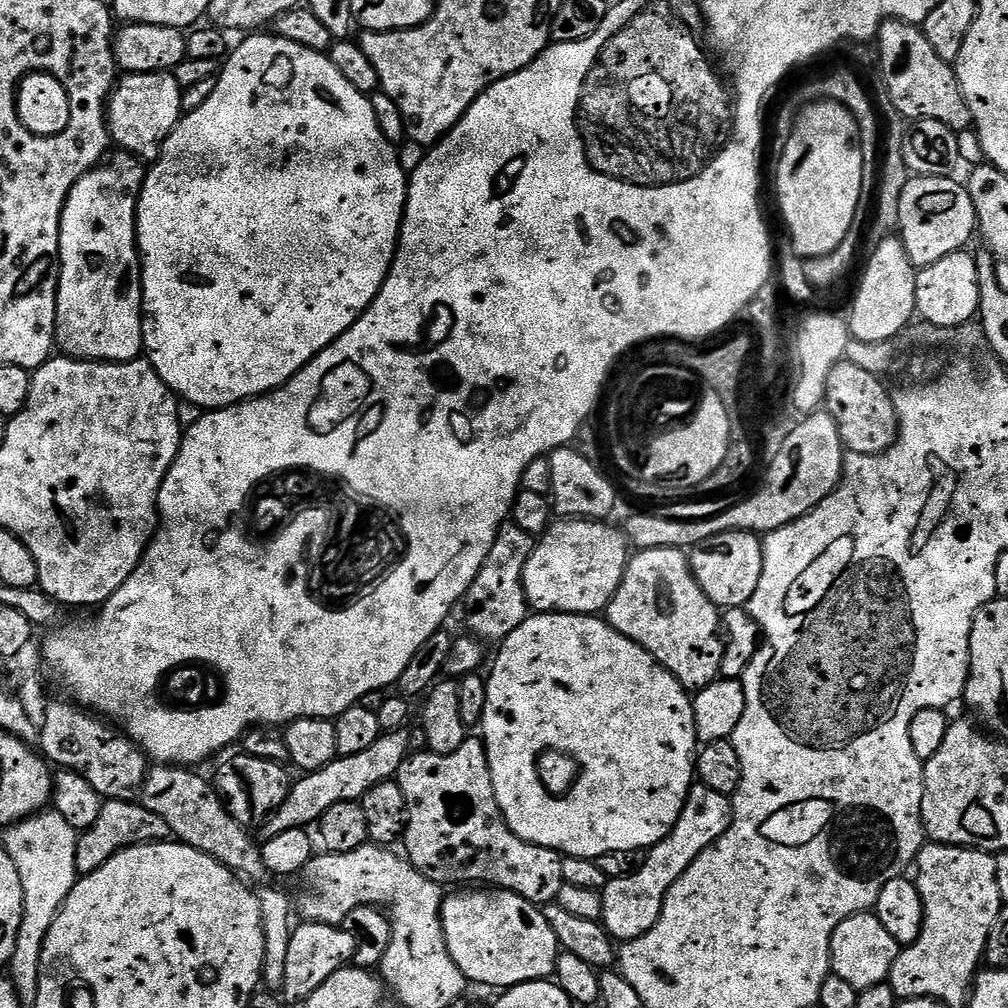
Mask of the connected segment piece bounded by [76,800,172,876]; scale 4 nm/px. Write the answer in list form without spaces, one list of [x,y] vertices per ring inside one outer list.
[[[104,800],[94,824],[79,833],[76,841],[76,871],[80,876],[89,876],[124,848],[149,842],[164,842],[171,836],[170,826],[166,826],[166,822],[158,818],[158,814],[150,814],[150,810],[146,810],[140,803],[132,800]]]

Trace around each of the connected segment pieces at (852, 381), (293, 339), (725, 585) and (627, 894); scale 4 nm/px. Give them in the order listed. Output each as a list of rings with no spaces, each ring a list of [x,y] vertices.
[[[846,358],[828,369],[824,404],[826,411],[836,420],[838,434],[848,452],[877,456],[896,441],[900,423],[896,417],[896,402],[893,393],[884,389],[884,384],[875,372],[862,370]]]
[[[252,34],[240,45],[231,49],[230,55],[223,61],[222,67],[216,76],[214,94],[198,106],[198,110],[181,115],[176,124],[176,129],[166,138],[162,146],[160,156],[157,160],[151,161],[144,178],[144,188],[140,191],[140,198],[136,201],[136,246],[140,254],[140,283],[144,285],[144,351],[143,355],[154,366],[154,370],[166,382],[166,386],[179,397],[180,400],[194,402],[201,410],[224,408],[227,404],[239,404],[242,400],[250,400],[254,396],[262,396],[281,388],[296,373],[301,372],[310,361],[315,358],[326,346],[330,346],[374,302],[378,290],[386,282],[390,274],[390,266],[396,261],[396,246],[400,243],[400,224],[404,221],[404,207],[408,201],[409,173],[404,171],[400,161],[399,151],[391,144],[378,130],[378,118],[374,118],[371,99],[365,93],[354,90],[342,74],[338,74],[338,66],[328,55],[322,52],[315,52],[306,46],[298,46],[298,42],[290,42],[286,38],[269,34]]]
[[[723,532],[691,549],[690,563],[698,586],[702,586],[712,604],[721,610],[743,608],[750,598],[754,598],[754,590],[758,590],[758,578],[762,578],[764,565],[764,546],[757,533]]]
[[[699,782],[693,783],[688,792],[686,802],[682,806],[682,814],[678,822],[652,848],[647,849],[644,865],[629,876],[616,876],[607,881],[602,889],[602,914],[600,920],[608,935],[616,942],[637,940],[646,934],[658,922],[662,914],[662,906],[670,886],[678,882],[678,878],[709,848],[726,830],[732,821],[732,802],[729,797],[718,794],[718,790],[710,790],[710,786]]]

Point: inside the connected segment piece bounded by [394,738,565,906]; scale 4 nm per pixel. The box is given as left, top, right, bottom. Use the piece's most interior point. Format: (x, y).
(455, 833)

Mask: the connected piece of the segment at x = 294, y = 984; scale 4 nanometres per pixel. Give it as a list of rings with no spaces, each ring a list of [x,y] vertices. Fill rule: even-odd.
[[[300,922],[300,925],[291,929],[286,941],[286,962],[284,963],[284,992],[282,996],[285,1001],[297,1000],[303,1002],[326,982],[339,968],[345,967],[355,957],[356,939],[354,934],[347,932],[342,926],[334,924],[313,924],[311,922]]]

